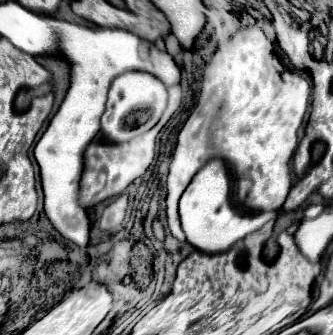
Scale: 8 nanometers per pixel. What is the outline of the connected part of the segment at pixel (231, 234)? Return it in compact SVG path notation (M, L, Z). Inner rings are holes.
M212 158L212 162L206 162L202 170L196 172L188 188L184 190L180 198L180 222L182 230L186 234L186 242L192 244L196 250L206 254L218 254L232 248L236 242L246 238L248 234L260 230L266 222L276 220L274 214L258 214L258 216L246 216L238 214L230 204L230 178L226 170L226 162L222 158Z

